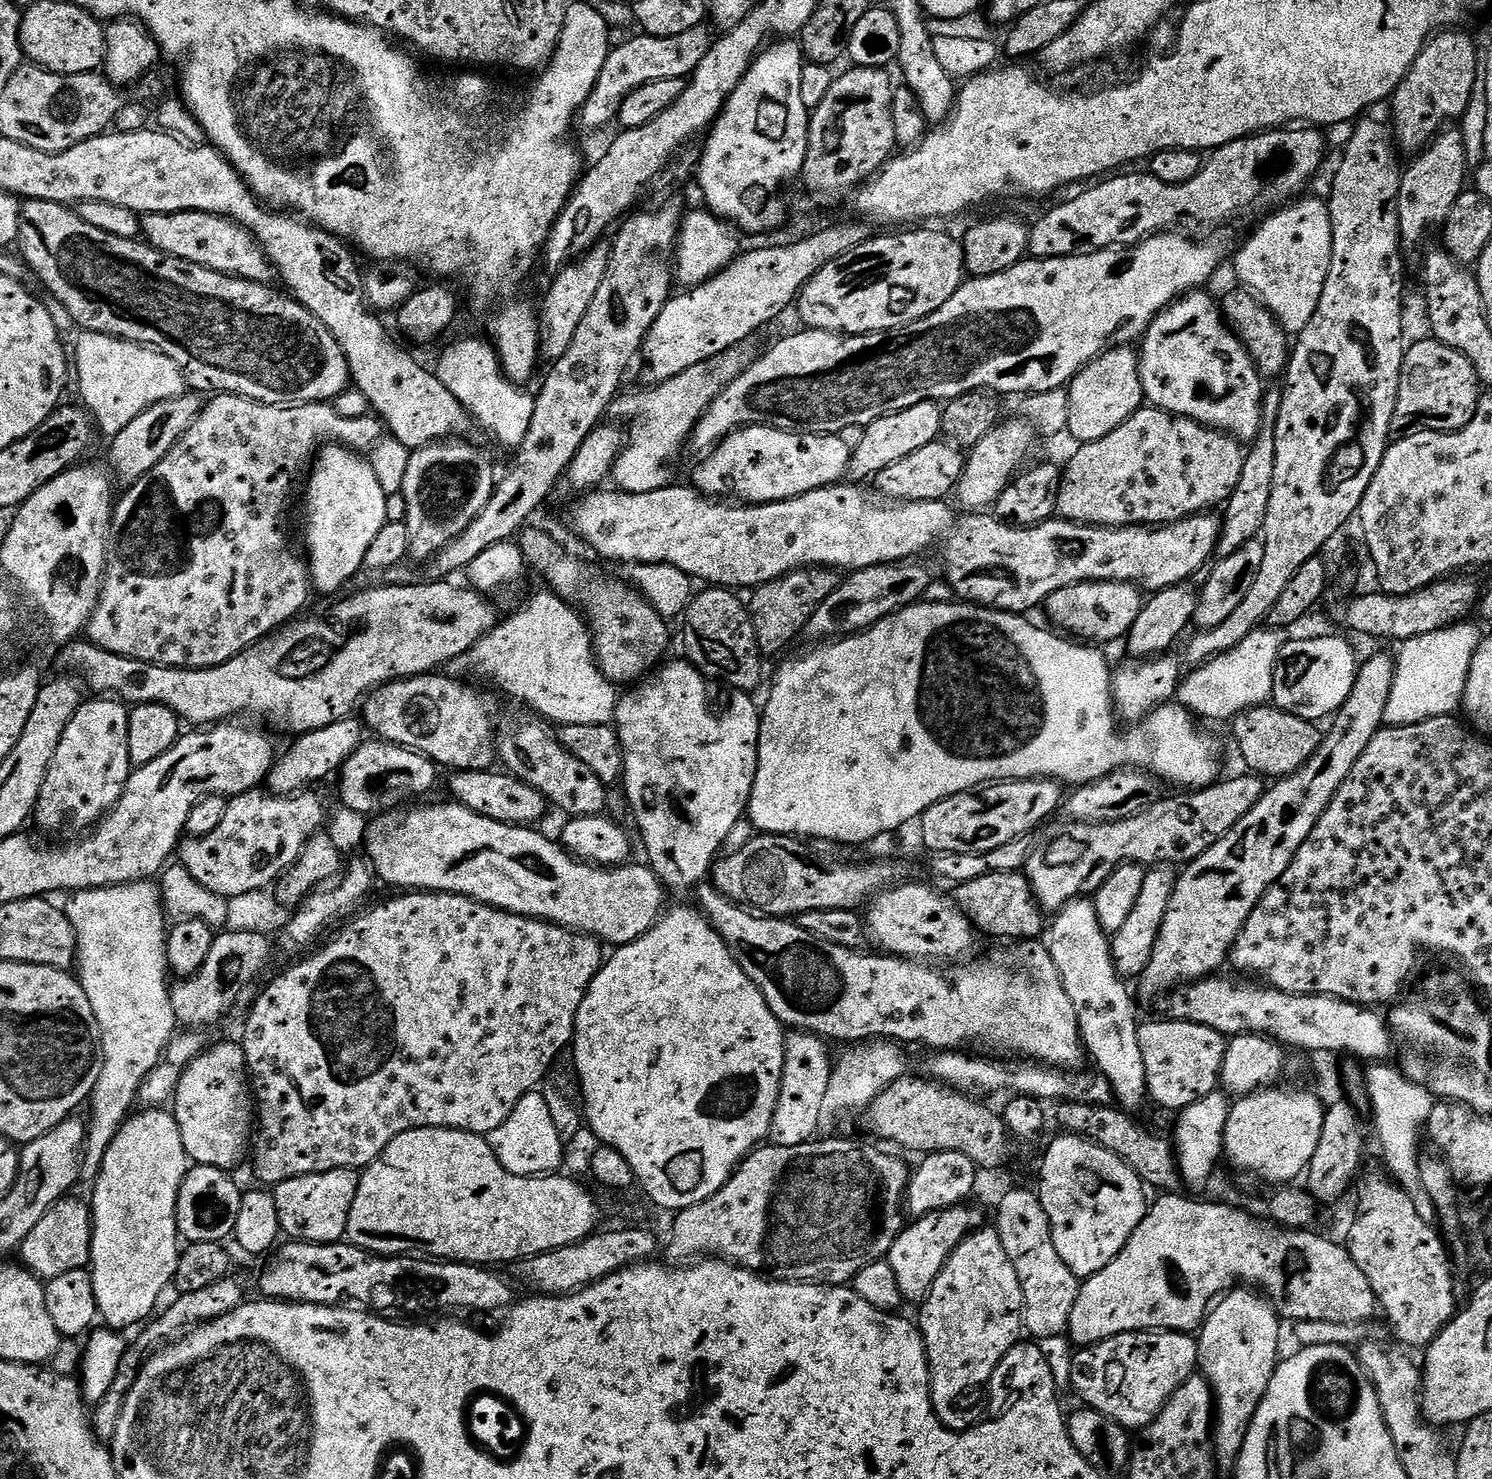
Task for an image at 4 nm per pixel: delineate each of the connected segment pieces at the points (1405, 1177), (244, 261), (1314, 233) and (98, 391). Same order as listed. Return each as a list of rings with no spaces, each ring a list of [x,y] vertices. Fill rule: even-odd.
[[[1372,1062],[1367,1065],[1366,1071],[1364,1072],[1364,1082],[1368,1089],[1368,1103],[1370,1105],[1370,1113],[1372,1112],[1372,1120],[1374,1123],[1376,1123],[1376,1136],[1378,1139],[1380,1139],[1380,1152],[1382,1155],[1384,1155],[1385,1166],[1388,1167],[1387,1175],[1391,1177],[1391,1179],[1395,1180],[1396,1183],[1399,1184],[1405,1192],[1407,1192],[1408,1197],[1414,1205],[1414,1210],[1417,1211],[1417,1215],[1420,1215],[1422,1222],[1433,1225],[1437,1221],[1437,1210],[1435,1210],[1434,1202],[1431,1196],[1427,1194],[1426,1190],[1424,1189],[1424,1183],[1422,1182],[1422,1174],[1420,1173],[1420,1162],[1422,1159],[1422,1151],[1420,1152],[1420,1136],[1422,1140],[1422,1133],[1425,1131],[1425,1124],[1428,1120],[1428,1115],[1431,1112],[1431,1108],[1434,1103],[1434,1097],[1432,1093],[1428,1092],[1425,1088],[1418,1086],[1410,1078],[1406,1078],[1404,1073],[1400,1071],[1399,1067],[1392,1065],[1391,1068],[1390,1065],[1391,1063],[1388,1062]]]
[[[149,212],[142,220],[142,236],[167,256],[206,266],[227,276],[271,285],[274,269],[260,244],[241,224],[209,212]]]
[[[1304,199],[1281,207],[1284,208],[1281,212],[1262,221],[1260,229],[1241,246],[1236,256],[1236,276],[1244,283],[1241,285],[1272,311],[1289,334],[1306,330],[1310,318],[1314,318],[1314,310],[1318,310],[1326,274],[1330,274],[1332,227],[1327,203],[1323,199]]]
[[[97,332],[79,333],[80,337],[76,340],[76,356],[74,352],[74,376],[80,379],[80,396],[83,407],[87,408],[94,417],[94,424],[97,429],[105,432],[108,438],[113,438],[138,414],[145,412],[150,406],[158,402],[166,402],[175,396],[185,395],[186,381],[184,372],[180,365],[175,364],[170,358],[166,358],[156,349],[147,347],[143,344],[131,344],[129,340],[119,340],[106,334]]]

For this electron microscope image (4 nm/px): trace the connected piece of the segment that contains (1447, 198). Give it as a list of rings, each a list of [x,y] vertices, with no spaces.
[[[1456,126],[1449,127],[1447,130],[1441,131],[1440,135],[1435,136],[1424,149],[1415,157],[1416,160],[1412,165],[1403,169],[1400,178],[1400,193],[1398,194],[1398,226],[1400,227],[1400,242],[1405,249],[1412,248],[1415,244],[1420,244],[1427,234],[1428,228],[1439,229],[1443,225],[1444,220],[1450,214],[1450,206],[1454,206],[1454,202],[1461,194],[1466,191],[1466,181],[1470,176],[1470,168],[1468,172],[1468,148],[1464,145],[1464,136],[1456,129]]]

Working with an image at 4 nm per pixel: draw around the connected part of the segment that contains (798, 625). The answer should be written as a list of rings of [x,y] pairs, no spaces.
[[[809,566],[795,568],[793,572],[787,572],[755,589],[751,593],[750,615],[761,657],[778,655],[796,635],[799,637],[810,622],[814,610],[818,610],[818,606],[822,606],[822,602],[826,602],[834,590],[838,590],[841,579],[837,569]]]

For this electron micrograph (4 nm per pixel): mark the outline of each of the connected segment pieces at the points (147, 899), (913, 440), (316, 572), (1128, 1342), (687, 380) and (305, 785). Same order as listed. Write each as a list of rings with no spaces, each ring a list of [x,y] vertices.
[[[152,880],[73,892],[67,900],[66,911],[76,935],[76,955],[78,969],[80,968],[78,979],[82,990],[86,990],[86,998],[90,998],[90,1006],[94,1006],[94,1018],[98,1018],[100,1037],[104,1043],[104,1065],[90,1097],[92,1124],[90,1120],[86,1128],[86,1147],[82,1153],[83,1175],[95,1178],[100,1173],[105,1150],[112,1145],[121,1124],[129,1119],[131,1112],[128,1111],[131,1110],[132,1103],[137,1103],[145,1078],[164,1059],[168,1044],[178,1032],[170,979],[168,980],[170,924],[166,919],[162,893]]]
[[[931,400],[918,402],[918,406],[892,412],[864,425],[863,430],[862,442],[858,442],[858,446],[852,450],[848,467],[847,479],[852,482],[871,481],[879,472],[886,470],[886,466],[894,466],[894,462],[914,454],[914,450],[922,450],[922,446],[936,441],[942,432],[942,408]]]
[[[335,442],[325,444],[320,449],[312,471],[306,480],[308,493],[304,496],[304,524],[308,527],[308,567],[312,569],[312,587],[317,593],[336,592],[344,588],[348,580],[356,576],[356,571],[364,568],[366,550],[370,550],[370,542],[384,524],[389,523],[387,518],[387,498],[382,490],[382,482],[378,482],[378,474],[372,469],[371,463],[364,460],[359,451],[345,448],[343,444]]]
[[[1127,1332],[1112,1336],[1101,1344],[1090,1348],[1080,1348],[1072,1360],[1072,1388],[1081,1405],[1093,1408],[1095,1412],[1106,1414],[1129,1430],[1139,1430],[1150,1426],[1154,1418],[1166,1406],[1168,1399],[1194,1375],[1198,1365],[1196,1336],[1186,1332]]]
[[[755,339],[743,340],[738,346],[730,346],[730,350],[722,350],[722,354],[714,358],[698,362],[698,366],[690,366],[690,370],[681,376],[644,390],[648,392],[632,397],[627,394],[617,396],[610,409],[611,415],[632,419],[632,429],[627,429],[626,443],[612,467],[611,479],[616,480],[615,487],[619,491],[650,494],[650,490],[662,490],[673,483],[668,463],[683,450],[684,444],[686,448],[696,423],[704,417],[704,412],[722,390],[726,390],[730,382],[737,380],[755,362],[758,355],[756,343]]]
[[[349,718],[313,732],[297,735],[295,737],[297,740],[285,752],[283,749],[277,755],[275,764],[268,771],[267,791],[273,796],[294,796],[298,792],[316,786],[312,784],[326,779],[327,776],[335,777],[344,767],[346,758],[350,758],[350,754],[354,754],[356,747],[361,744],[360,728],[362,729],[362,724],[359,719]]]

